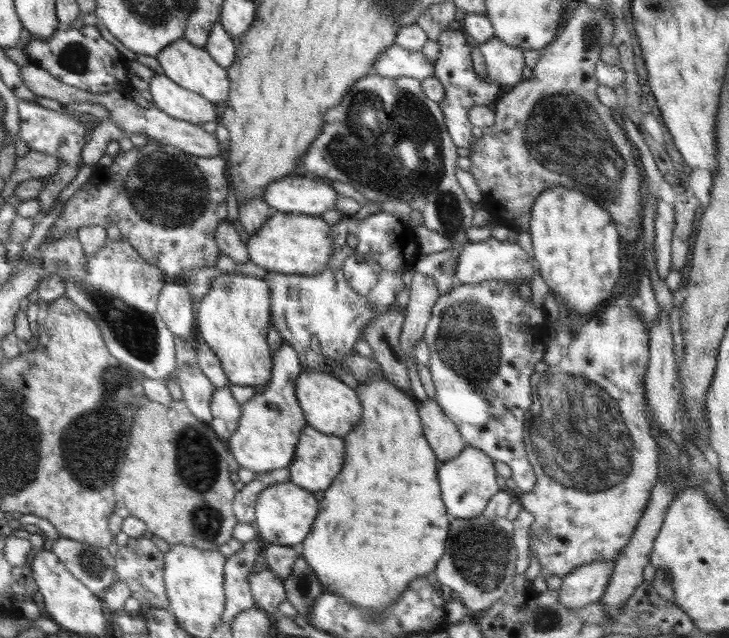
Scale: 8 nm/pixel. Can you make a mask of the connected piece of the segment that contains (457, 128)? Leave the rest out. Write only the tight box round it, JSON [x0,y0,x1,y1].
[434,29,502,148]

